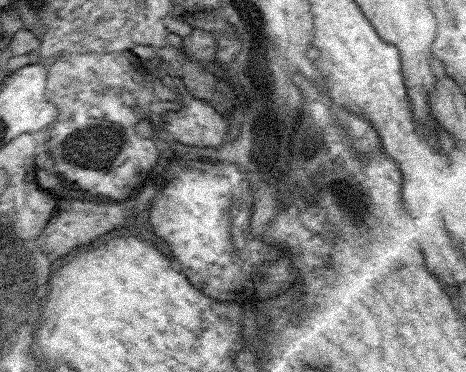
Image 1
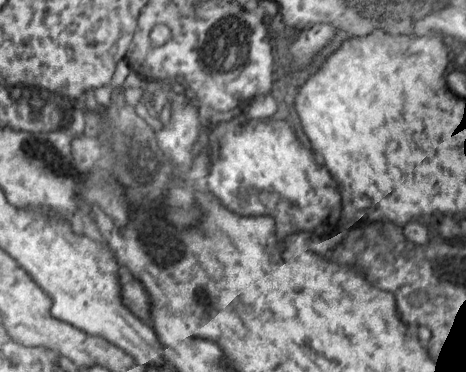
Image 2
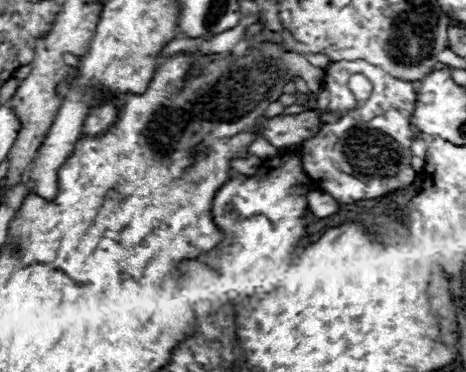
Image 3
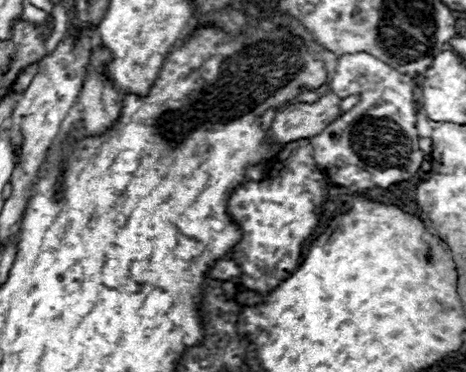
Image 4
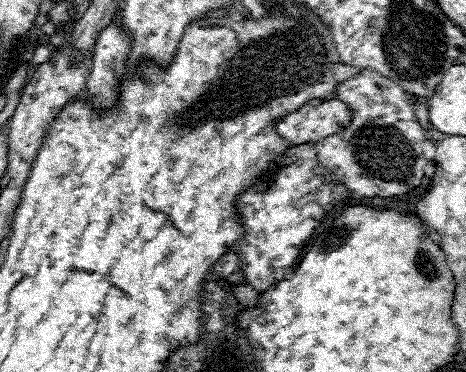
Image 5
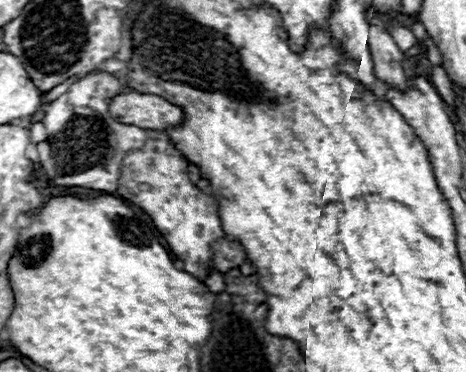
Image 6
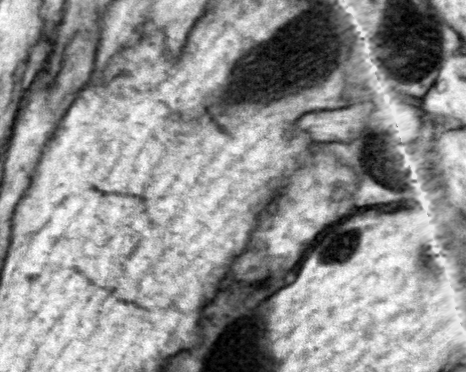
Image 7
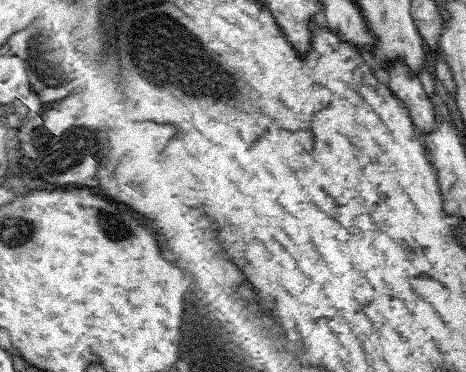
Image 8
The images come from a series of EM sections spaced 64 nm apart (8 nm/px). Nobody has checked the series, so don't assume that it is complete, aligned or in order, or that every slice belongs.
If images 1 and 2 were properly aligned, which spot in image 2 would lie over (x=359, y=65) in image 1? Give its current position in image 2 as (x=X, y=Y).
(x=78, y=282)

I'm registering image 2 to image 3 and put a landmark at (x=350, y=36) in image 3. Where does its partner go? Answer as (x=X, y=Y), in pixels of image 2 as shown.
(x=109, y=33)

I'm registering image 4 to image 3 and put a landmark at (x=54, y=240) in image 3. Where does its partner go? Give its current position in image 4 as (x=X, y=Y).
(x=67, y=250)

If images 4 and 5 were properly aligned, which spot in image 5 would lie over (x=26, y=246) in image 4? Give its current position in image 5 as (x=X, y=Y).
(x=23, y=232)

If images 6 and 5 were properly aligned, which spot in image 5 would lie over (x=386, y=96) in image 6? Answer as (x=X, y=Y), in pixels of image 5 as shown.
(x=78, y=86)

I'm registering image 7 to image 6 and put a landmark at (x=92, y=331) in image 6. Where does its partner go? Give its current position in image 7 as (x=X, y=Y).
(x=377, y=346)

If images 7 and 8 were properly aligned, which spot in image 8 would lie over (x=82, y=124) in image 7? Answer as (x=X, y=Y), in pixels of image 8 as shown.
(x=397, y=134)

